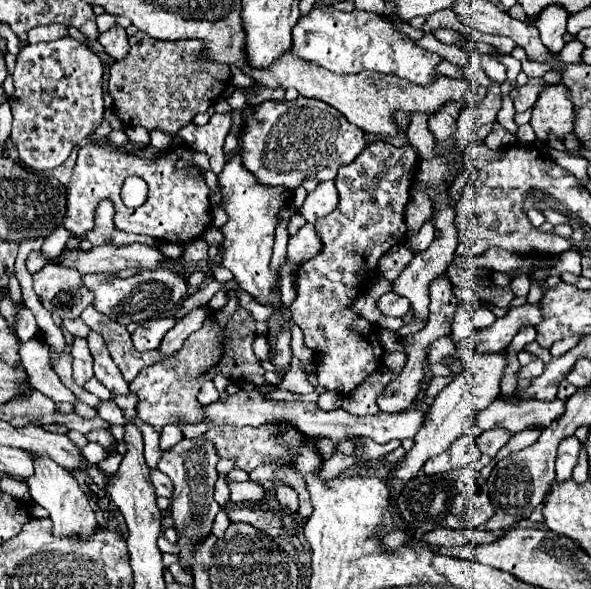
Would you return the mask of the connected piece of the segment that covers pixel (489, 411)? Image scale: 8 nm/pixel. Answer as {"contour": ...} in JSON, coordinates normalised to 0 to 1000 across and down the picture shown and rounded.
{"contour":[[[839,677],[809,701],[809,725],[816,728],[836,728],[853,725],[866,739],[876,732],[887,732],[893,725],[920,728],[934,715],[941,715],[948,705],[954,705],[954,681],[883,681],[883,684],[853,684],[849,677]]]}

